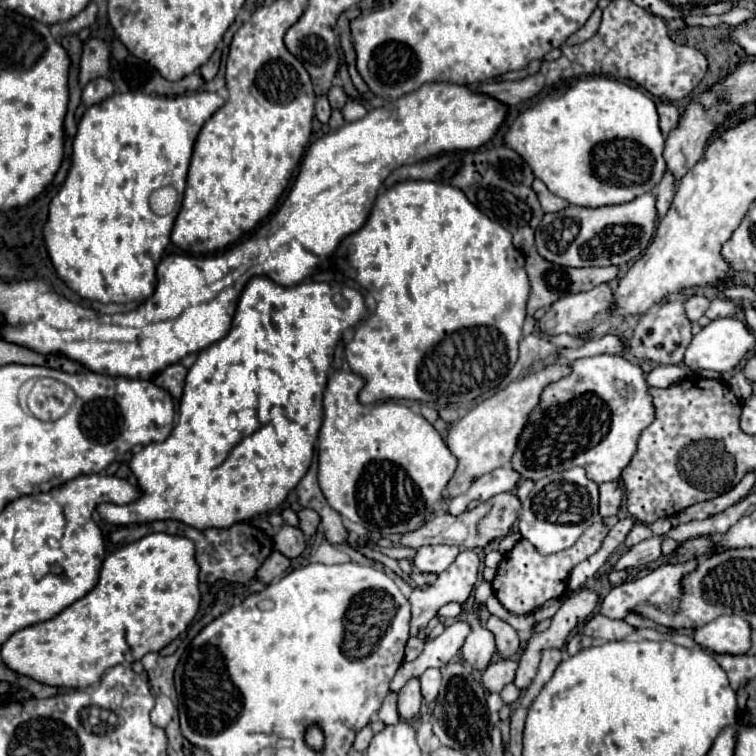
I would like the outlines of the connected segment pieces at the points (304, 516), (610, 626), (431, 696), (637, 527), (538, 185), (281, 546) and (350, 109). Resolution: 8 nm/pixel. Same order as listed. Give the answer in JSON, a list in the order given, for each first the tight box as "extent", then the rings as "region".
[{"extent":[298,509,318,537],"region":[[[300,509],[298,511],[298,517],[300,517],[300,527],[304,529],[304,533],[310,537],[314,535],[316,527],[318,527],[318,513],[314,509]]]},{"extent":[582,613,636,641],"region":[[[600,613],[592,615],[584,627],[582,627],[582,633],[588,635],[588,637],[600,637],[600,639],[606,639],[606,641],[616,641],[616,639],[626,639],[630,633],[634,633],[636,629],[630,627],[628,623],[624,621],[616,621],[616,619],[608,619]]]},{"extent":[420,669,442,703],"region":[[[426,669],[426,671],[422,673],[420,685],[422,685],[422,695],[424,695],[424,699],[426,699],[428,703],[436,699],[438,689],[440,689],[440,679],[442,679],[440,669]]]},{"extent":[624,523,652,547],"region":[[[634,523],[634,527],[632,527],[632,531],[626,535],[626,541],[624,541],[624,545],[626,547],[632,547],[632,545],[636,545],[636,543],[640,543],[640,541],[644,541],[644,539],[648,539],[648,537],[652,537],[652,531],[650,531],[650,527],[648,525],[644,525],[644,523]]]},{"extent":[532,179,568,213],"region":[[[534,179],[534,185],[532,185],[532,187],[534,187],[534,191],[536,191],[536,195],[538,195],[540,203],[542,203],[544,213],[562,211],[562,209],[566,209],[566,207],[568,207],[568,203],[566,203],[562,197],[558,197],[558,195],[550,193],[550,191],[548,191],[548,187],[546,187],[540,179]]]},{"extent":[274,525,306,559],"region":[[[282,525],[282,529],[274,535],[274,549],[284,553],[288,559],[296,559],[306,549],[306,537],[300,527]]]},{"extent":[342,99,368,121],"region":[[[356,99],[356,101],[348,101],[348,103],[342,107],[342,117],[344,117],[346,121],[362,119],[366,113],[368,113],[366,105],[364,105],[364,103],[360,103],[358,99]]]}]

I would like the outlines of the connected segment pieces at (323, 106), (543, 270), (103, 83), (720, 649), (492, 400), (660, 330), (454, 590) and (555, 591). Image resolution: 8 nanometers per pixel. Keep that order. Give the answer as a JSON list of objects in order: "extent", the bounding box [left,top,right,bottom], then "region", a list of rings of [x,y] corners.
[{"extent":[316,95,330,123],"region":[[[318,95],[316,99],[316,117],[320,123],[326,123],[330,119],[330,105],[328,105],[326,95]]]},{"extent":[526,251,618,315],"region":[[[530,251],[526,255],[526,273],[528,273],[528,279],[530,279],[530,287],[532,287],[526,313],[534,315],[536,309],[550,307],[556,299],[560,299],[560,297],[564,297],[568,293],[588,291],[594,285],[612,281],[616,277],[616,273],[618,273],[618,267],[614,267],[614,265],[610,265],[610,267],[582,267],[582,269],[562,267],[562,265],[556,265],[556,263],[550,263],[550,261],[542,259],[542,255],[538,255],[538,251]]]},{"extent":[82,77,114,107],"region":[[[104,77],[102,79],[94,79],[82,89],[82,103],[86,107],[90,107],[90,105],[96,105],[96,103],[104,101],[112,93],[114,93],[114,85],[108,79],[104,79]]]},{"extent":[694,615,752,653],"region":[[[722,615],[694,631],[694,639],[716,653],[746,653],[752,645],[752,627],[738,615]]]},{"extent":[446,363,570,497],"region":[[[564,363],[548,365],[534,375],[528,375],[520,381],[510,383],[506,389],[484,399],[472,411],[468,411],[464,417],[460,417],[458,421],[448,425],[446,445],[452,451],[452,455],[458,459],[458,467],[456,467],[450,483],[446,485],[446,497],[456,497],[456,495],[468,491],[468,487],[478,477],[482,477],[498,467],[506,467],[510,463],[510,457],[516,451],[518,435],[522,433],[522,429],[528,421],[528,413],[538,405],[542,389],[548,383],[558,381],[568,373],[570,373],[570,367]]]},{"extent":[628,301,692,365],"region":[[[668,301],[662,303],[660,307],[652,309],[650,313],[642,315],[632,339],[628,343],[628,351],[636,357],[636,359],[644,359],[650,363],[658,363],[658,365],[680,365],[686,347],[690,345],[692,333],[690,333],[690,321],[684,315],[684,305],[682,301]]]},{"extent":[410,549,480,635],"region":[[[466,549],[466,551],[462,551],[462,553],[454,559],[454,563],[452,563],[444,573],[438,575],[438,581],[432,583],[430,589],[426,589],[426,591],[414,589],[412,595],[410,595],[410,605],[412,605],[410,635],[418,635],[420,629],[426,629],[428,621],[430,621],[432,617],[436,617],[436,613],[438,613],[438,609],[440,609],[442,605],[446,605],[446,603],[450,603],[450,601],[464,603],[464,601],[470,597],[472,589],[474,589],[476,575],[478,575],[478,567],[480,567],[480,557],[476,555],[476,551]]]},{"extent":[492,521,608,615],"region":[[[598,521],[598,523],[592,523],[584,533],[582,537],[574,543],[574,547],[566,549],[566,551],[560,551],[560,553],[554,553],[554,555],[540,555],[526,539],[520,539],[514,549],[510,553],[504,555],[504,559],[500,561],[498,565],[498,571],[496,571],[496,577],[492,581],[492,589],[494,589],[494,595],[500,599],[500,603],[516,613],[516,615],[522,615],[522,613],[532,613],[536,611],[540,605],[544,605],[548,599],[552,597],[560,597],[564,595],[566,591],[566,581],[568,581],[568,575],[570,571],[574,569],[574,565],[578,565],[580,561],[588,559],[590,555],[594,555],[600,545],[602,545],[602,539],[606,537],[608,533],[608,527],[604,521]]]}]

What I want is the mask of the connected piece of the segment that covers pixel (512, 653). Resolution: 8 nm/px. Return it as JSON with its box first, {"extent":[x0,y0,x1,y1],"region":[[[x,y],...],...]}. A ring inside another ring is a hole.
{"extent":[486,615,520,659],"region":[[[490,615],[486,627],[496,637],[496,647],[498,647],[500,657],[510,659],[510,657],[516,657],[518,655],[518,651],[520,651],[520,639],[518,639],[518,633],[516,633],[514,627],[510,627],[508,623],[504,623],[496,615]]]}

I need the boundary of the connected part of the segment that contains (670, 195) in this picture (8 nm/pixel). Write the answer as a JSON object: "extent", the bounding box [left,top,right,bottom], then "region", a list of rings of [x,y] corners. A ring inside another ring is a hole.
{"extent":[656,171,676,217],"region":[[[666,171],[666,175],[662,177],[662,181],[656,187],[656,195],[658,195],[658,203],[656,203],[658,217],[666,215],[668,207],[670,207],[670,203],[674,199],[674,191],[676,191],[676,179],[674,179],[674,175],[670,171]]]}

